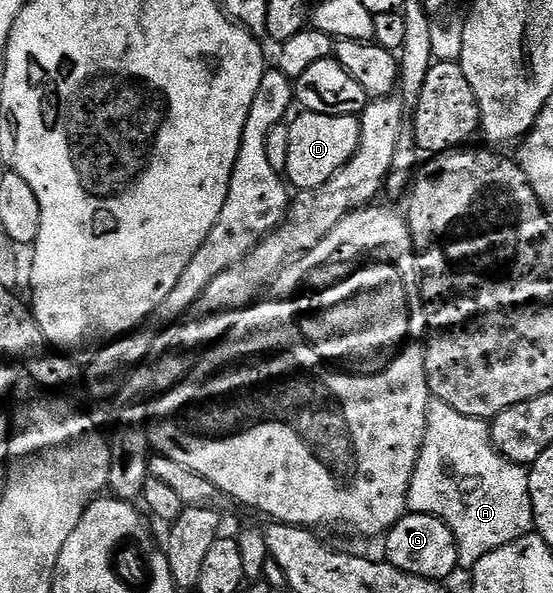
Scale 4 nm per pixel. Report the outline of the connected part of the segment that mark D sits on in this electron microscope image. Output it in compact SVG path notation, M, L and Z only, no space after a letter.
M304 111L298 115L289 124L289 162L285 176L292 189L316 188L329 182L336 170L345 167L359 149L359 116L334 116Z

